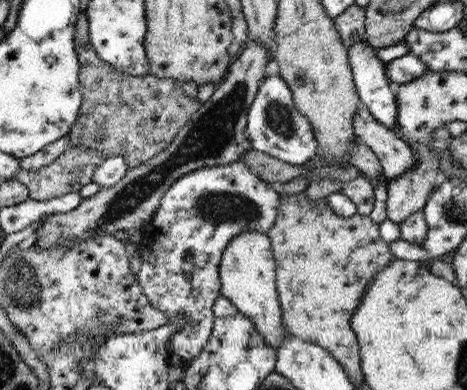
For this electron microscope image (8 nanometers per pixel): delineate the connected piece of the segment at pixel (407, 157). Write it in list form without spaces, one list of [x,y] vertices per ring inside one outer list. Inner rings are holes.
[[[362,103],[357,106],[357,114],[353,116],[353,131],[357,140],[367,144],[375,153],[388,180],[415,168],[415,153],[409,143],[389,127],[377,122]]]

